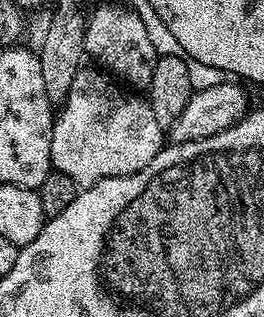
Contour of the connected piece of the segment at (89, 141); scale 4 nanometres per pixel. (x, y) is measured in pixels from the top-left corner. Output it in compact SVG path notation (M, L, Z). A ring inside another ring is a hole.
M87 65L77 73L67 100L58 108L51 138L52 168L65 173L65 177L73 177L80 188L92 187L97 181L109 177L137 173L145 169L145 165L149 165L165 146L165 129L157 117L153 117L150 102L142 94L120 85L110 74L96 70Z

